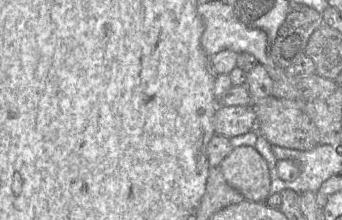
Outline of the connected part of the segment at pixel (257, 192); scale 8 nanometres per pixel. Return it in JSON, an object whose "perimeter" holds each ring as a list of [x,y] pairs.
{"perimeter":[[[254,146],[233,147],[218,167],[226,182],[246,200],[265,202],[270,195],[269,168]]]}

